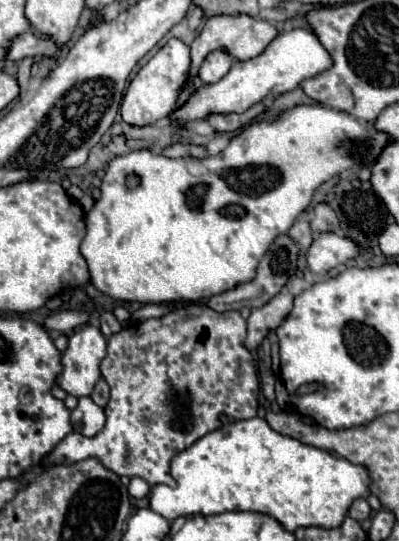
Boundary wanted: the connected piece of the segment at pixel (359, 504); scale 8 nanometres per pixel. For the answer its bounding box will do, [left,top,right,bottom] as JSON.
[349,499,371,521]

